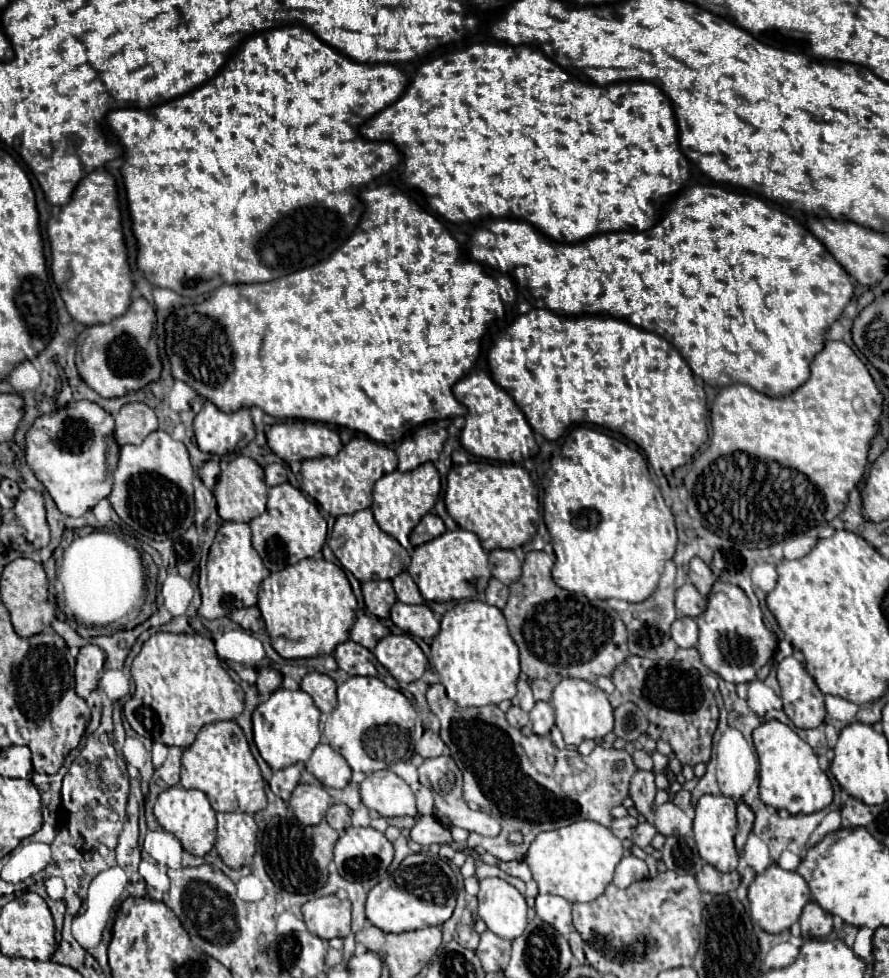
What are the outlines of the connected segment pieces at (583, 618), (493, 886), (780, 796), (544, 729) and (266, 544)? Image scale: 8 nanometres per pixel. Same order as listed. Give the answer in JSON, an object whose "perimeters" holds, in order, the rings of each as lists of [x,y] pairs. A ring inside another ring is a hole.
{"perimeters":[[[[529,551],[519,581],[509,587],[503,613],[521,653],[521,671],[529,681],[547,679],[553,685],[565,677],[589,683],[595,683],[601,675],[611,677],[615,667],[629,657],[627,627],[607,603],[593,607],[587,597],[557,587],[551,579],[551,567],[553,559],[545,551]]],[[[487,877],[487,879],[481,879],[481,889],[479,889],[477,897],[479,897],[479,909],[477,909],[479,919],[485,921],[489,931],[493,931],[495,935],[509,939],[509,941],[523,935],[523,931],[527,927],[527,903],[513,885],[509,885],[507,881],[503,881],[499,877]]],[[[771,719],[753,731],[753,743],[759,755],[759,797],[765,805],[785,809],[791,815],[817,813],[833,799],[833,787],[817,763],[815,751],[789,725]]],[[[537,701],[529,715],[531,715],[531,723],[533,723],[533,733],[535,735],[549,735],[551,727],[555,725],[553,707],[545,701]]],[[[281,483],[269,489],[269,501],[263,515],[251,523],[252,545],[263,559],[269,571],[281,571],[287,565],[295,565],[301,559],[315,557],[321,553],[327,537],[327,523],[319,513],[319,507],[303,491],[289,483]]]]}

